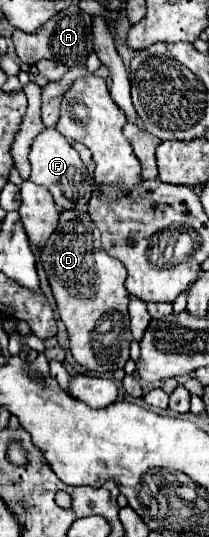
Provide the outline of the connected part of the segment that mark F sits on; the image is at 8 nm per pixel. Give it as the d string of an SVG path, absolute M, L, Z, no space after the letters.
M45 129L35 137L31 151L29 151L29 161L31 161L29 179L33 183L45 185L51 191L59 209L81 209L89 201L93 187L87 179L89 175L87 167L81 163L79 153L71 147L71 143L57 129Z

